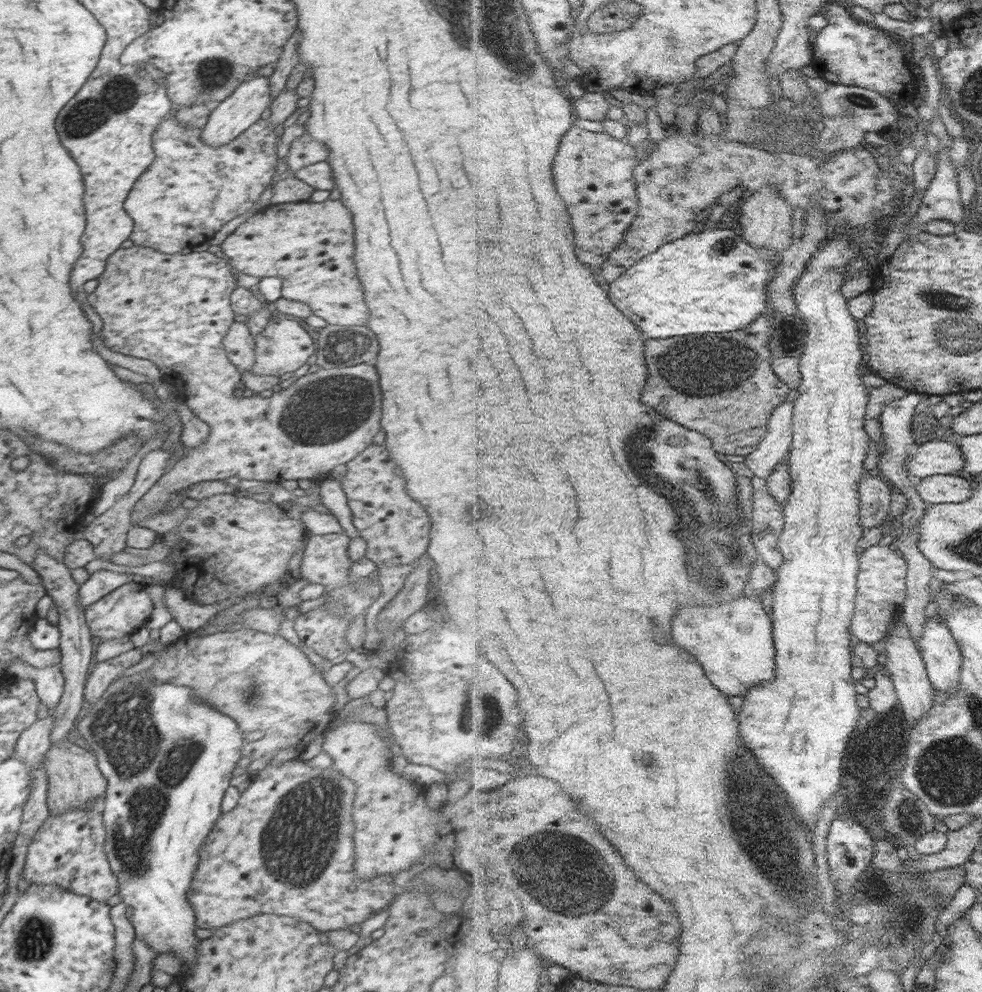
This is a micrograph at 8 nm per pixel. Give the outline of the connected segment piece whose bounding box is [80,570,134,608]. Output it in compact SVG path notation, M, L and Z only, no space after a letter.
M100 570L92 574L80 585L80 605L84 608L94 605L100 598L110 594L112 590L132 581L132 576L134 574L130 570L126 574L108 570Z

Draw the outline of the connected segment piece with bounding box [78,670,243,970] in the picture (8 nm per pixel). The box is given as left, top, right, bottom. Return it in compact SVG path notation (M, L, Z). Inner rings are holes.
M147 670L146 672L142 672L141 676L131 676L131 677L124 677L119 676L114 682L111 683L109 686L109 689L106 690L106 692L100 697L100 700L97 700L95 704L92 704L92 708L88 711L86 716L83 718L82 721L78 724L78 730L81 734L81 736L86 740L87 744L93 748L93 754L97 757L97 763L99 766L99 769L102 771L102 774L106 777L107 780L107 789L104 796L104 830L105 830L105 853L106 858L108 859L110 868L113 870L113 874L115 874L115 877L118 881L118 896L121 898L121 902L128 908L132 908L132 916L130 916L129 921L132 923L132 926L135 930L135 938L138 940L143 940L149 948L153 948L155 952L157 952L158 955L164 954L166 952L169 952L170 954L175 954L181 962L182 970L184 968L189 968L190 966L195 962L197 957L197 947L199 946L199 943L201 942L201 939L196 937L197 924L196 924L196 917L194 909L192 908L192 905L190 902L188 902L187 899L187 892L191 888L191 882L193 881L194 873L196 872L197 866L199 865L199 858L201 853L201 847L203 844L205 844L206 837L208 836L208 833L212 831L214 828L213 826L217 822L218 817L220 817L221 813L221 802L223 799L223 796L226 794L226 789L230 787L230 778L232 777L232 772L234 772L234 769L236 768L236 763L241 756L241 748L243 745L243 732L239 730L239 726L236 724L235 720L232 720L232 718L228 718L228 716L224 716L224 714L220 714L220 712L216 712L216 710L212 710L210 706L204 706L204 704L194 704L192 702L192 698L190 698L191 694L193 693L191 688L189 686L180 686L177 683L172 682L172 684L156 684L154 680L150 680L152 678L152 672L151 670Z

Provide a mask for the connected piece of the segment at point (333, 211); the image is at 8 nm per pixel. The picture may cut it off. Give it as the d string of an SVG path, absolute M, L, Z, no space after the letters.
M340 199L305 204L270 203L240 224L225 238L220 248L234 270L260 279L267 276L283 278L282 298L303 302L328 325L344 329L349 326L367 326L370 318L364 291L356 274L354 233L351 212Z

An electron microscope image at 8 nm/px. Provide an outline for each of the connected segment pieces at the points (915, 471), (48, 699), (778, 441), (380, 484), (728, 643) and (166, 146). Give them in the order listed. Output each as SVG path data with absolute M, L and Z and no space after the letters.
M943 438L918 442L907 462L910 474L919 479L934 474L954 475L966 464L960 445Z
M12 662L8 666L8 674L20 679L29 679L35 682L39 702L49 710L53 710L63 695L65 685L62 664L46 667L46 669L35 668L21 662Z
M785 402L770 419L768 436L756 452L746 457L747 466L758 476L770 478L779 464L788 461L793 449L795 402Z
M371 444L346 463L348 471L340 486L352 511L352 523L367 542L366 558L374 563L411 565L427 552L430 517L406 492L401 468L389 457L382 445Z
M744 595L728 597L722 603L686 608L674 620L674 634L686 650L698 656L710 680L729 696L746 698L755 686L777 679L774 618L762 600Z
M177 117L166 118L166 122L158 126L152 138L156 160L150 170L138 178L124 204L126 214L130 215L134 223L130 235L134 245L154 248L166 254L179 253L187 246L204 248L206 241L212 239L226 222L256 208L254 204L260 194L274 185L277 173L283 169L276 154L281 137L276 136L274 126L268 120L258 120L233 142L224 146L207 146L201 140L201 130L200 126L181 124Z

